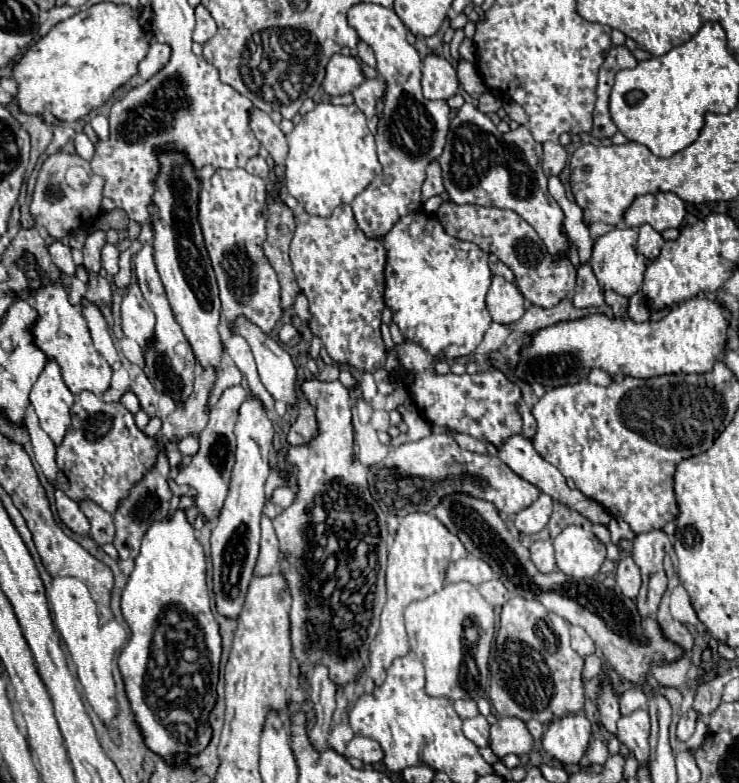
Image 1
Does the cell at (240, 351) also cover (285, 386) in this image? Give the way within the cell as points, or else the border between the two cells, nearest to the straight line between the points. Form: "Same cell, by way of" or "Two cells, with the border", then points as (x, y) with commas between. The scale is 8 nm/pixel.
Two cells, with the border (229, 335), (241, 335), (241, 337), (247, 340), (256, 361), (261, 383), (273, 396), (274, 400)

